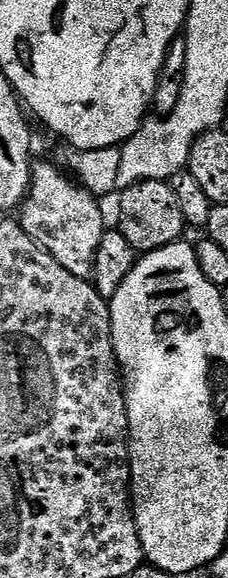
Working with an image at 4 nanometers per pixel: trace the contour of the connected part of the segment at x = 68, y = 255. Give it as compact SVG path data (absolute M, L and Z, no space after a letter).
M36 161L31 167L31 186L21 207L23 231L37 245L49 251L53 260L73 272L73 276L90 279L97 252L97 244L105 229L103 214L99 211L97 198L83 186L70 182L61 171L47 162Z

